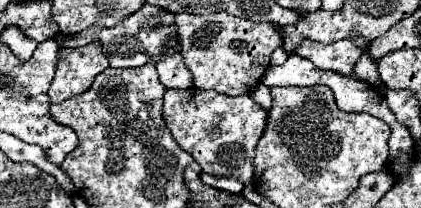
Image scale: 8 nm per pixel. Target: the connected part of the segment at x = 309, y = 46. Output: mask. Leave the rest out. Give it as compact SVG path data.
M306 38L298 44L298 50L294 52L302 58L308 58L320 70L332 70L340 74L352 74L352 66L360 56L358 46L354 46L346 38L330 44L322 44Z

